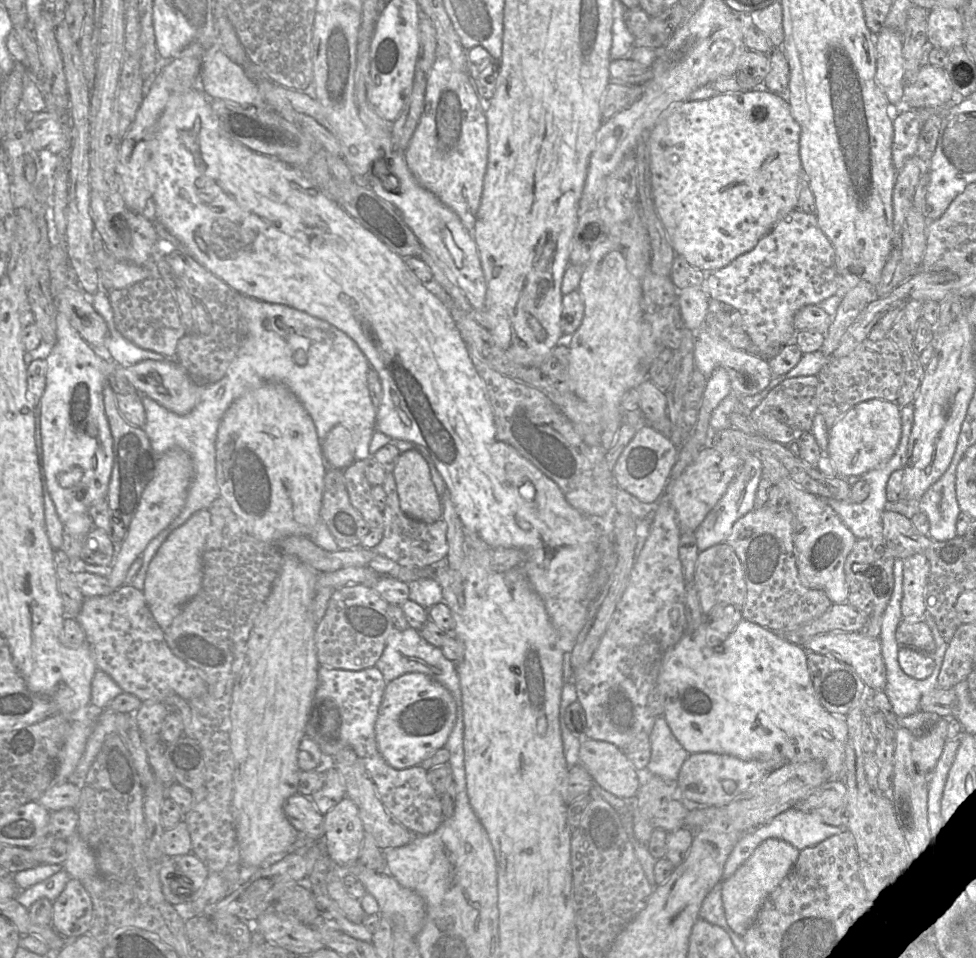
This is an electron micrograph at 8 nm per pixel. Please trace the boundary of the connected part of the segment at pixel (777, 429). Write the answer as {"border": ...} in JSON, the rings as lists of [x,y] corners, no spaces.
{"border":[[[817,375],[786,379],[776,386],[767,397],[750,413],[749,418],[758,433],[774,442],[788,446],[802,434],[811,432],[814,416],[818,413]]]}

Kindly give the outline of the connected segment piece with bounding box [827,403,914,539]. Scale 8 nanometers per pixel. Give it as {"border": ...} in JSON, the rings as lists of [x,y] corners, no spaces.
{"border":[[[913,403],[904,407],[900,407],[900,417],[902,426],[901,436],[897,449],[894,455],[890,458],[890,460],[885,464],[881,465],[879,468],[870,470],[863,475],[850,476],[848,478],[845,478],[845,480],[851,487],[860,480],[866,481],[870,486],[870,493],[868,498],[860,503],[827,499],[828,504],[839,515],[841,520],[852,531],[852,533],[856,536],[857,539],[884,536],[882,514],[886,510],[885,505],[888,501],[886,495],[886,487],[890,475],[896,470],[903,469],[907,462],[908,443],[914,421]]]}

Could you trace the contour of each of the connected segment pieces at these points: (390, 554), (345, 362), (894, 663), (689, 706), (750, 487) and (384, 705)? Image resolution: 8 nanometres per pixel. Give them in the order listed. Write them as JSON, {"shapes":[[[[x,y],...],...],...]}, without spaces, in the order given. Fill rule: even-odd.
{"shapes":[[[[387,472],[383,483],[386,505],[383,510],[383,538],[373,549],[375,554],[391,559],[402,567],[434,568],[445,563],[448,554],[447,524],[443,518],[428,524],[407,516],[400,508],[399,496],[393,472]]],[[[242,294],[237,295],[237,304],[240,312],[239,347],[237,353],[224,377],[218,382],[204,387],[199,403],[191,412],[185,415],[175,414],[150,397],[140,394],[146,413],[146,422],[143,429],[150,440],[152,449],[157,454],[163,454],[173,447],[180,447],[189,453],[194,465],[194,476],[189,486],[183,509],[167,528],[162,530],[149,542],[142,553],[142,566],[130,584],[141,591],[144,589],[148,566],[169,534],[183,525],[195,512],[201,509],[208,509],[211,503],[220,497],[215,467],[217,432],[226,410],[246,391],[267,383],[279,383],[286,386],[297,397],[312,418],[320,441],[326,438],[334,426],[340,424],[352,434],[356,446],[355,461],[363,461],[370,457],[369,446],[372,436],[376,431],[378,408],[375,408],[373,405],[368,388],[367,377],[370,365],[356,342],[330,323],[284,304],[268,303]],[[267,318],[276,318],[276,324],[280,330],[279,333],[264,327],[263,322]],[[294,333],[310,340],[310,346],[307,350],[307,362],[304,366],[299,366],[293,359],[293,354],[298,348],[292,346],[289,339],[291,334]]],[[[896,559],[894,563],[894,577],[895,577],[895,585],[894,592],[891,597],[891,600],[887,606],[885,611],[883,621],[882,621],[882,629],[880,635],[881,647],[882,647],[882,655],[885,661],[886,669],[887,669],[887,683],[884,689],[885,694],[887,695],[893,711],[897,717],[907,717],[913,715],[920,711],[920,700],[921,698],[933,691],[937,688],[937,680],[940,674],[940,670],[942,668],[943,660],[945,654],[948,650],[949,644],[947,644],[941,635],[936,621],[933,622],[932,618],[930,618],[930,614],[927,614],[925,617],[925,621],[933,632],[935,642],[936,642],[936,650],[931,656],[935,661],[935,670],[930,677],[925,680],[916,680],[909,677],[901,668],[899,663],[899,652],[901,649],[901,645],[897,641],[896,631],[899,624],[902,622],[902,600],[903,600],[903,580],[904,580],[904,559]]],[[[742,619],[723,642],[723,652],[717,653],[707,643],[707,629],[704,621],[665,653],[656,681],[656,688],[663,694],[663,717],[683,748],[689,754],[712,752],[742,760],[757,759],[770,764],[771,770],[792,762],[822,760],[832,778],[842,781],[847,723],[845,717],[827,712],[818,701],[804,647]]],[[[739,450],[738,456],[743,461],[740,471],[729,484],[722,498],[707,514],[701,525],[695,531],[699,553],[714,545],[725,542],[730,536],[735,522],[755,509],[757,490],[763,474],[763,465],[756,454],[750,453],[747,450]]],[[[406,673],[386,684],[375,724],[378,750],[392,768],[403,770],[420,764],[438,749],[444,748],[457,718],[457,705],[441,684],[423,673]]]]}

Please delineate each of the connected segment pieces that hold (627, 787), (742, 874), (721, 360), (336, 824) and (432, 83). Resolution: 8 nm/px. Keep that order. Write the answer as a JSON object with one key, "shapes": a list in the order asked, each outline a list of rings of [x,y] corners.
{"shapes":[[[[583,741],[579,765],[591,775],[596,785],[619,798],[633,800],[640,788],[635,767],[625,753],[610,742]]],[[[769,838],[762,842],[751,857],[722,884],[722,903],[726,922],[738,936],[743,937],[755,920],[766,898],[788,875],[799,856],[799,850],[790,843]]],[[[706,329],[697,330],[694,347],[694,366],[707,379],[719,367],[724,368],[730,379],[732,393],[740,396],[753,396],[763,391],[774,377],[769,361],[732,347],[727,341],[711,335]]],[[[347,796],[324,815],[325,853],[337,866],[358,862],[365,831],[356,804]]],[[[438,56],[427,74],[423,111],[405,150],[407,166],[419,184],[453,210],[470,232],[476,224],[488,162],[485,112],[468,72],[457,70],[448,57]]]]}

